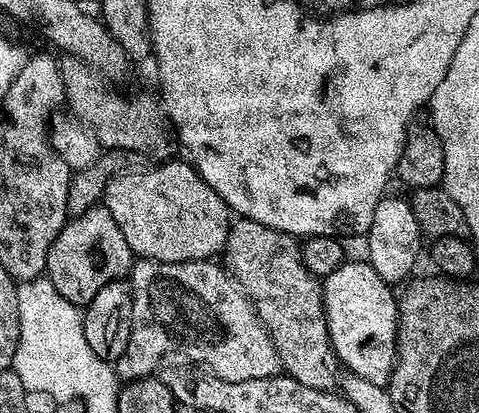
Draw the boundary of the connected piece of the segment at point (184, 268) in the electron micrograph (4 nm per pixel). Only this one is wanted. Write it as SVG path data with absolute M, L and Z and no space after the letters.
M140 259L133 264L132 334L126 351L114 361L121 382L153 376L171 353L181 353L181 358L199 363L227 381L266 379L281 372L278 351L252 300L227 268L219 269L216 264L212 259L182 263Z

